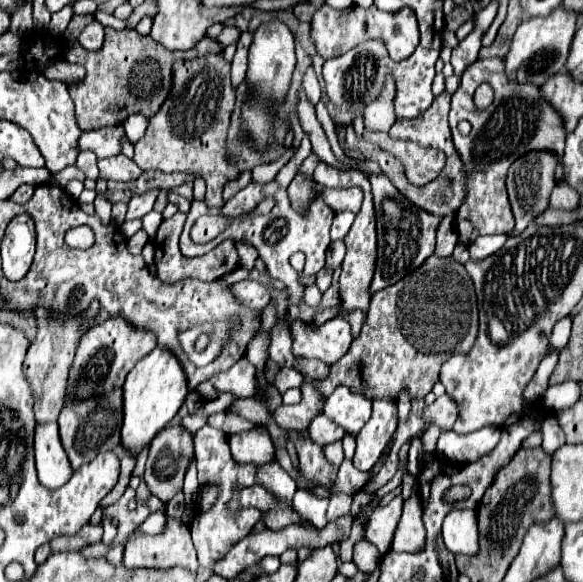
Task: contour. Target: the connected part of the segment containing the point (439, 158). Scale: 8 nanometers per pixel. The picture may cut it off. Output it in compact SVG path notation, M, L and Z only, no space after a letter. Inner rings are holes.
M365 131L363 139L385 151L391 151L391 155L395 155L403 163L405 175L413 185L425 185L433 181L445 165L445 155L441 151L425 149L413 141L391 139L389 133Z

